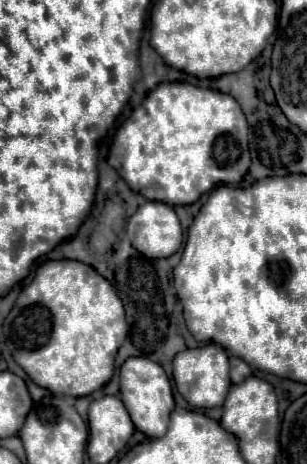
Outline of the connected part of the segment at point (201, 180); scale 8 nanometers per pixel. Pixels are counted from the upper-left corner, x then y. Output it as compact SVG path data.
M186 82L158 84L130 114L130 118L118 127L108 162L134 192L148 200L170 206L194 204L202 194L210 192L218 184L238 184L248 172L248 122L240 110L240 104L236 114L236 100L228 94L210 88L198 88Z

